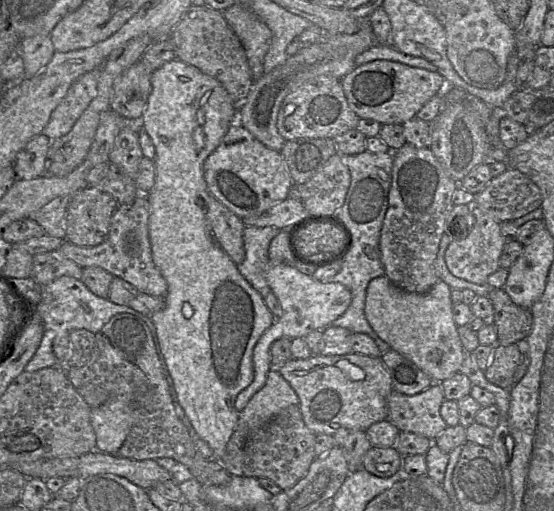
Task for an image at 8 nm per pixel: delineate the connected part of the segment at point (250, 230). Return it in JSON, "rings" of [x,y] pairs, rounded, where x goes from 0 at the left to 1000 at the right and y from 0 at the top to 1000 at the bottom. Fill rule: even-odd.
{"rings":[[[444,442],[439,452],[442,507],[428,519],[433,534],[466,571],[482,558],[478,530],[484,487],[504,450],[493,444]]]}

